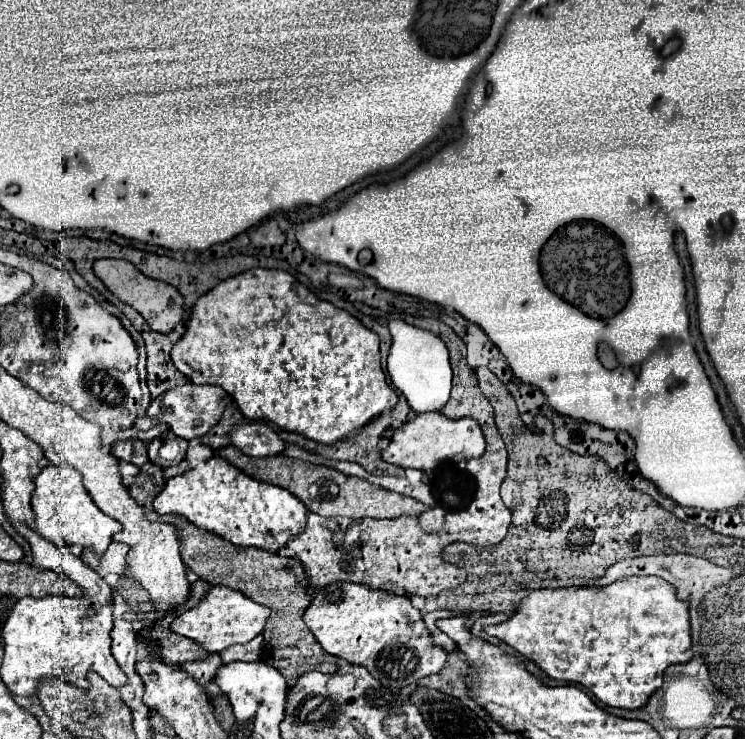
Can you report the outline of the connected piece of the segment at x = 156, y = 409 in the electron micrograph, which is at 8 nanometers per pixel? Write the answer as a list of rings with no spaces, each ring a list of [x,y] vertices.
[[[183,384],[179,388],[173,388],[161,396],[157,396],[149,408],[147,408],[147,416],[157,414],[157,422],[165,422],[171,426],[171,430],[175,432],[175,436],[185,438],[185,440],[193,440],[193,438],[201,438],[205,436],[219,420],[221,414],[225,410],[225,390],[217,388],[217,386],[197,386],[197,384]]]

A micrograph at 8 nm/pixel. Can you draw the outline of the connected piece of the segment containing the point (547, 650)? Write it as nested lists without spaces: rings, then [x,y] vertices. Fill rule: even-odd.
[[[629,576],[605,588],[535,590],[521,602],[507,622],[487,626],[485,632],[533,660],[553,680],[581,684],[603,704],[625,710],[639,710],[647,704],[651,694],[663,684],[663,672],[667,666],[683,664],[693,658],[689,602],[679,600],[677,590],[657,576]]]

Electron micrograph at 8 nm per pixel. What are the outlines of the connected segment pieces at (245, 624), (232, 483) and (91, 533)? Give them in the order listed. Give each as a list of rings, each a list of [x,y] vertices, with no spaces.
[[[213,586],[207,592],[207,596],[201,600],[201,604],[197,604],[189,612],[183,612],[179,618],[173,620],[171,630],[179,636],[191,638],[207,652],[221,652],[231,644],[245,644],[245,642],[253,640],[257,634],[261,634],[263,626],[269,618],[269,612],[271,612],[269,608],[253,602],[251,598],[247,598],[245,594],[241,594],[237,590],[225,588],[225,586],[221,586],[221,588]]]
[[[213,456],[181,476],[167,480],[165,488],[153,502],[157,514],[181,514],[201,530],[209,530],[235,546],[253,546],[277,552],[307,524],[307,508],[289,490],[255,480],[231,466],[227,460]]]
[[[47,464],[35,478],[33,478],[35,490],[31,496],[31,508],[35,514],[33,520],[33,530],[55,542],[55,532],[69,544],[69,546],[91,546],[99,556],[103,554],[103,550],[109,546],[109,542],[113,540],[113,534],[121,530],[121,524],[117,520],[113,520],[111,516],[103,514],[95,502],[91,500],[91,496],[87,494],[83,482],[81,482],[81,474],[67,466],[53,466]]]

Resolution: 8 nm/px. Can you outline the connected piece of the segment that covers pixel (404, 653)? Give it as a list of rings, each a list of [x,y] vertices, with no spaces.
[[[333,582],[321,588],[305,610],[303,620],[327,654],[343,658],[349,664],[365,666],[373,674],[373,678],[377,678],[383,686],[389,688],[405,688],[429,674],[437,674],[447,658],[447,652],[431,640],[431,634],[423,622],[423,614],[411,606],[407,596],[373,590],[363,584]]]

